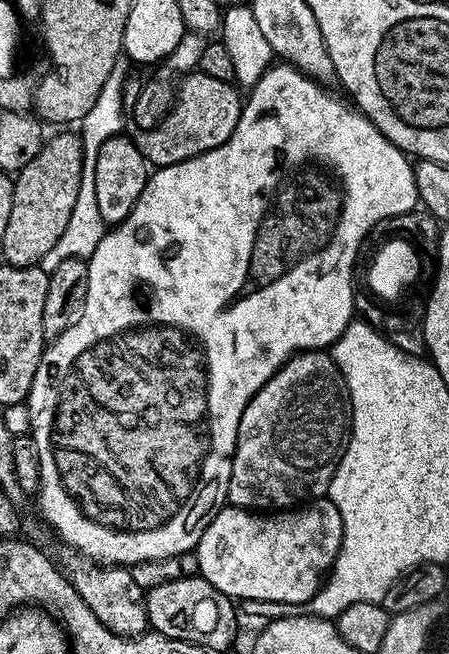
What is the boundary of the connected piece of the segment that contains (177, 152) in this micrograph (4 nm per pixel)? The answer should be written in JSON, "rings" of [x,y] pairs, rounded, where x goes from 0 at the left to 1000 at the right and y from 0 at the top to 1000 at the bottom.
{"rings":[[[448,107],[421,110],[399,124],[388,141],[385,162],[363,183],[339,196],[301,203],[307,229],[316,229],[332,252],[350,258],[414,248],[494,223],[512,211],[512,205],[521,205],[521,193],[530,193],[539,147],[526,139],[530,135],[523,127],[488,124]]]}

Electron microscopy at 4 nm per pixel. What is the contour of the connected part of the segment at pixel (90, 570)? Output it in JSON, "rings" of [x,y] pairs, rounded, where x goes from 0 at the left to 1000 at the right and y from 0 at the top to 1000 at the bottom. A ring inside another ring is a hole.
{"rings":[[[136,836],[129,862],[160,888],[165,902],[209,933],[209,942],[218,945],[254,969],[265,972],[292,972],[296,976],[332,965],[330,934],[321,925],[325,916],[323,901],[298,890],[298,878],[285,865],[225,865],[209,856],[183,849],[167,838]]]}

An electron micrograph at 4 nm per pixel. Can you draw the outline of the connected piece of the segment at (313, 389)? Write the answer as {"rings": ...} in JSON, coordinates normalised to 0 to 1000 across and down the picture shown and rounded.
{"rings":[[[688,535],[664,538],[648,544],[639,554],[606,576],[595,581],[566,602],[566,609],[548,621],[539,639],[530,645],[530,664],[526,665],[526,687],[517,696],[517,735],[508,745],[506,769],[521,777],[548,777],[555,780],[648,780],[679,768],[708,765],[731,757],[731,745],[744,731],[744,719],[757,711],[757,702],[766,699],[766,688],[775,683],[780,662],[786,651],[784,616],[775,612],[775,592],[766,589],[766,575],[753,566],[737,543],[722,535]]]}

